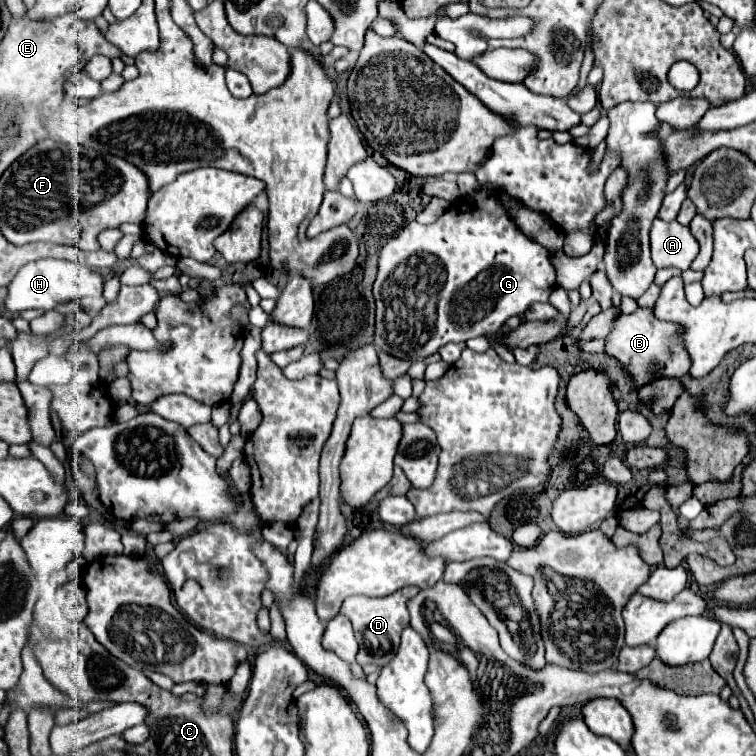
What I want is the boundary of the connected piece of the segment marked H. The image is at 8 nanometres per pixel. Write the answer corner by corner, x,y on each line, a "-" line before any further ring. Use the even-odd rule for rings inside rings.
43,258
33,264
27,264
17,272
13,282
9,284
9,294
5,300
5,308
11,312
23,312
31,308
41,308
41,310
53,310
59,304
67,304
71,300
79,302
91,316
95,316
103,306
103,278
101,274
89,270
83,264
77,262
67,262
67,260
53,260
53,258

